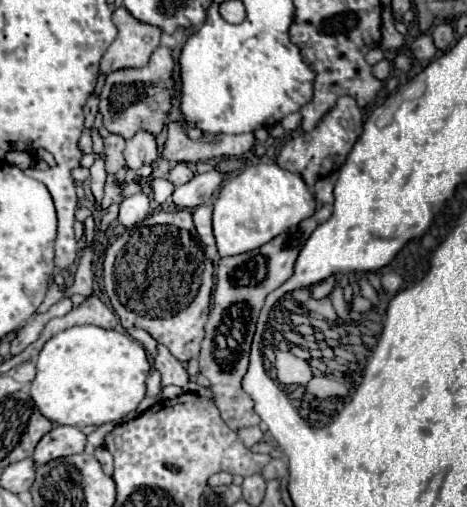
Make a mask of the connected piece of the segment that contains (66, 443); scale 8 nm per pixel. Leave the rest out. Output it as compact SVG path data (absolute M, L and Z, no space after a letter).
M55 426L49 434L41 438L37 444L31 460L35 466L41 466L49 460L71 456L71 454L81 454L85 450L87 436L75 428L75 426Z

